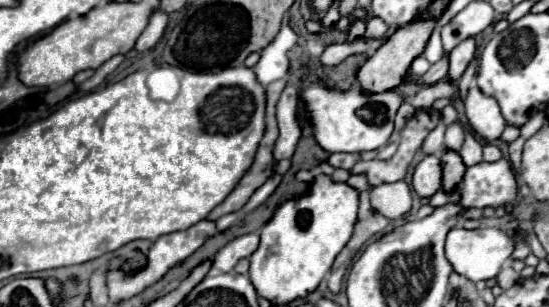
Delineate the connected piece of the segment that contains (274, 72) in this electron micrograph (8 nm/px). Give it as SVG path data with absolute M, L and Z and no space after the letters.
M287 16L283 18L283 28L277 34L277 38L261 52L261 60L253 68L257 74L257 80L261 84L271 84L275 80L281 80L289 72L289 58L287 52L295 46L297 34L289 28Z

